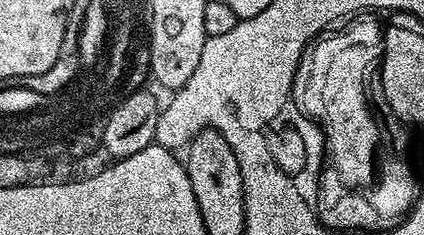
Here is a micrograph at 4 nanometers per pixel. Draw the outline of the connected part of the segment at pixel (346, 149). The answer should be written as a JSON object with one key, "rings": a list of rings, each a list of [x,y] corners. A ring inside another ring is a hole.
{"rings":[[[311,44],[303,47],[291,85],[291,97],[299,109],[314,118],[326,136],[330,136],[331,150],[335,150],[335,166],[339,166],[343,182],[351,182],[351,186],[355,186],[369,180],[375,134],[385,134],[376,111],[370,110],[372,107],[366,90],[371,62],[357,50],[314,50],[313,47]]]}

